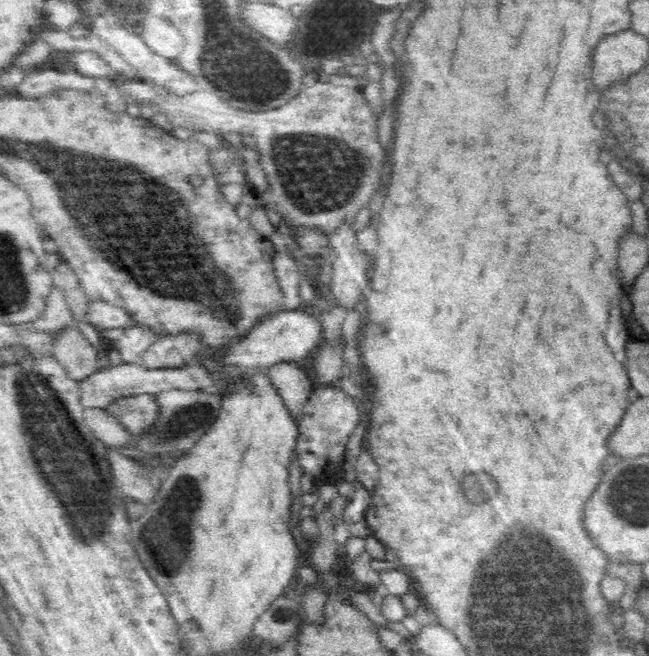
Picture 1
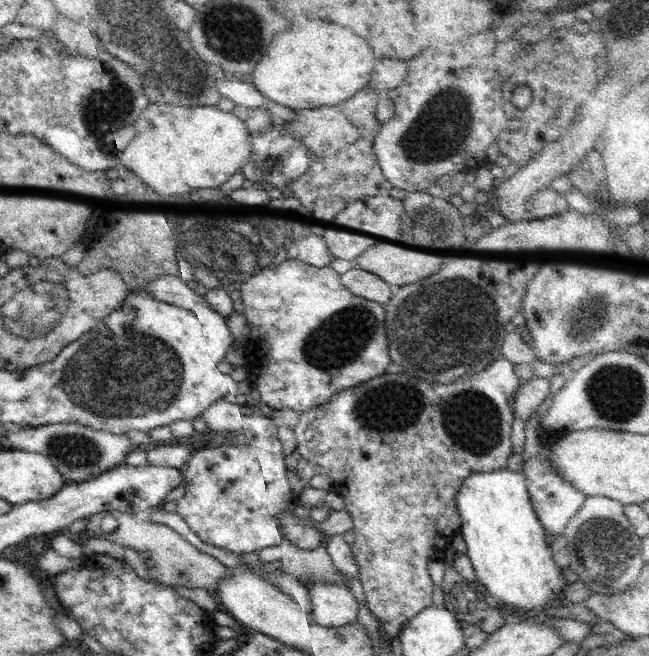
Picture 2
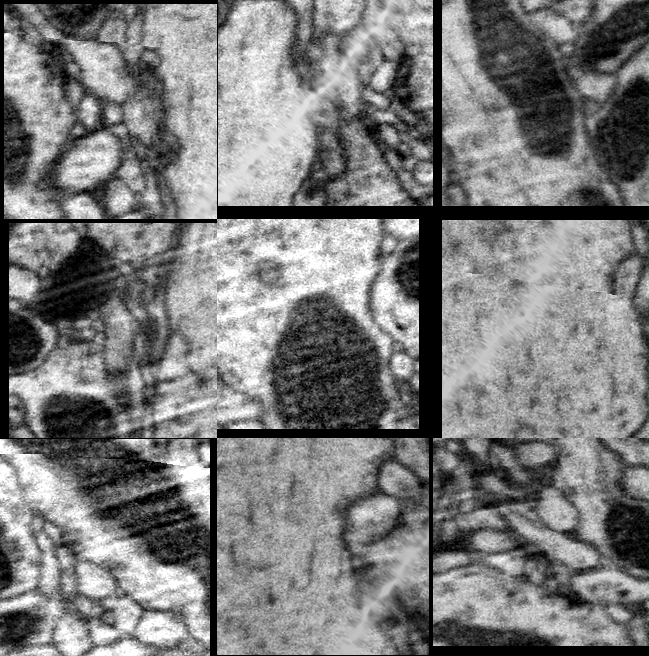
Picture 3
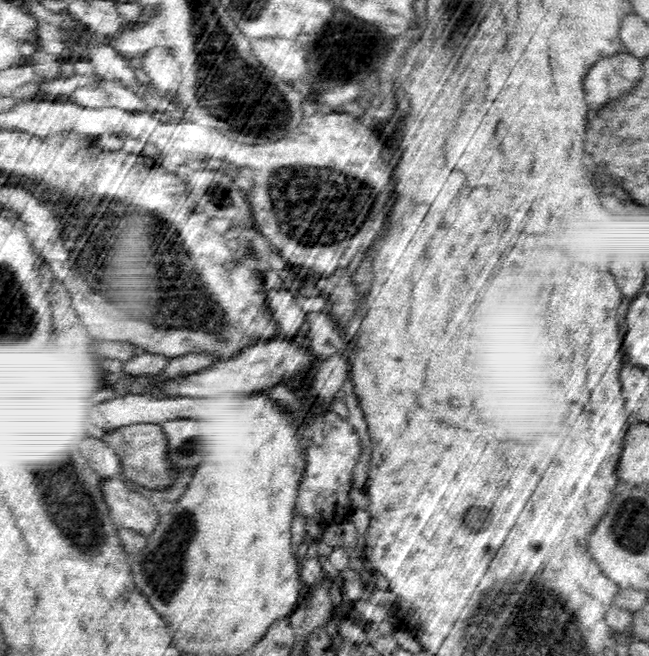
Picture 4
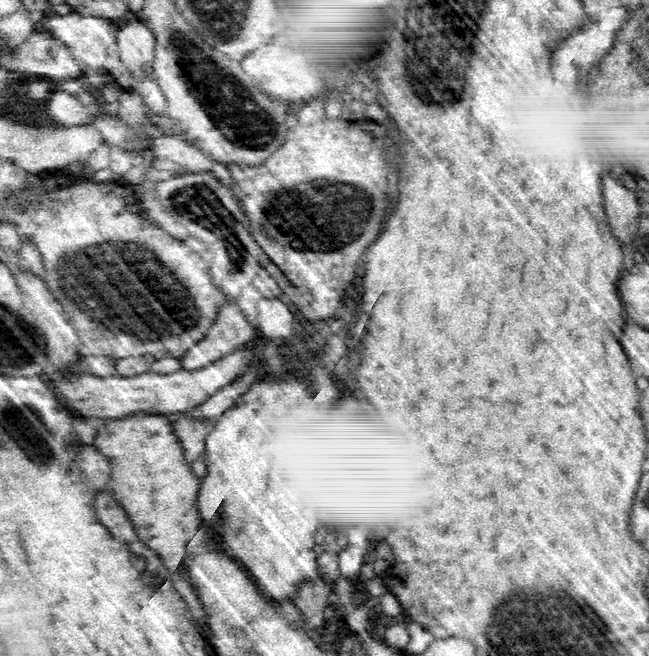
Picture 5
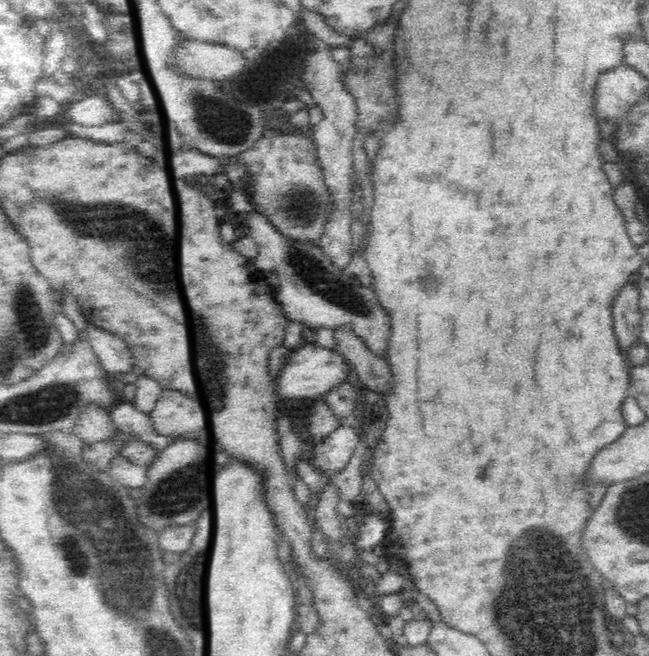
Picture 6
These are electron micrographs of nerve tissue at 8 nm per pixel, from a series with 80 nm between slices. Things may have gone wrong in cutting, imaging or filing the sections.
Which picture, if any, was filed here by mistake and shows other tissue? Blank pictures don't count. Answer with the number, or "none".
2

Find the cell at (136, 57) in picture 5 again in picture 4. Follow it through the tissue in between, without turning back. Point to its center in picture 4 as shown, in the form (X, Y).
(161, 69)

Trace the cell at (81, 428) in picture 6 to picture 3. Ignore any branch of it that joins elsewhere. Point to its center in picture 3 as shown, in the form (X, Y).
(72, 636)

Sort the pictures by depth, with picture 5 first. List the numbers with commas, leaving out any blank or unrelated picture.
5, 4, 1, 3, 6

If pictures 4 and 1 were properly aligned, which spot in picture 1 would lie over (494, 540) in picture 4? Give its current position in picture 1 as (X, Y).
(496, 510)

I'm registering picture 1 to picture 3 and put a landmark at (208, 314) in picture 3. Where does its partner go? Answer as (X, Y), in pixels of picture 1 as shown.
(450, 64)

